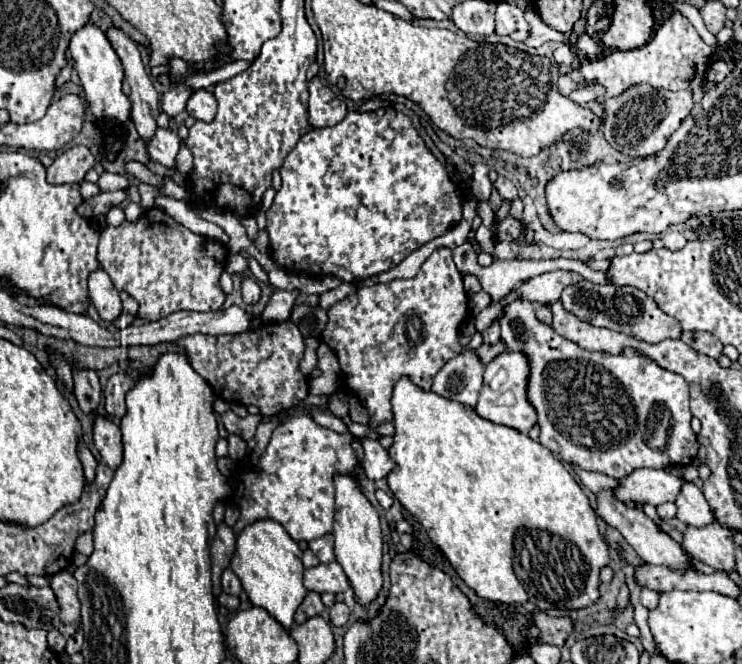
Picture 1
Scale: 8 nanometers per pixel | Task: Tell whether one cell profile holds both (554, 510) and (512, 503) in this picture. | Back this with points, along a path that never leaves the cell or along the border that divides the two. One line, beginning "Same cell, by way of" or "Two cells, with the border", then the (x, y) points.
Same cell, by way of (533, 507)

